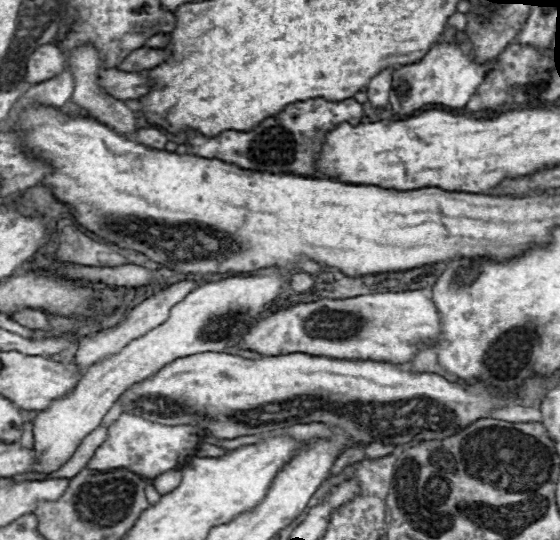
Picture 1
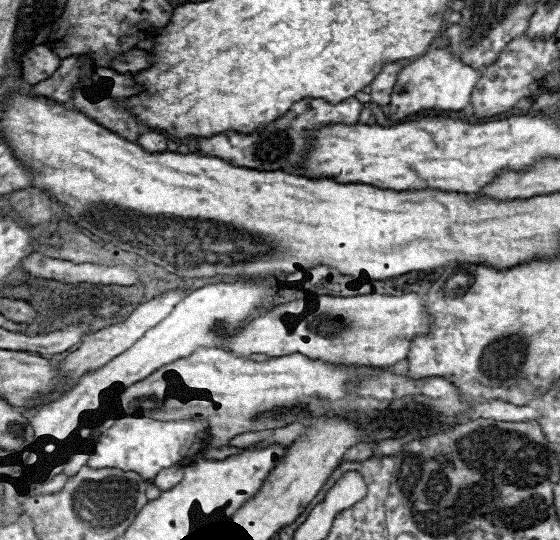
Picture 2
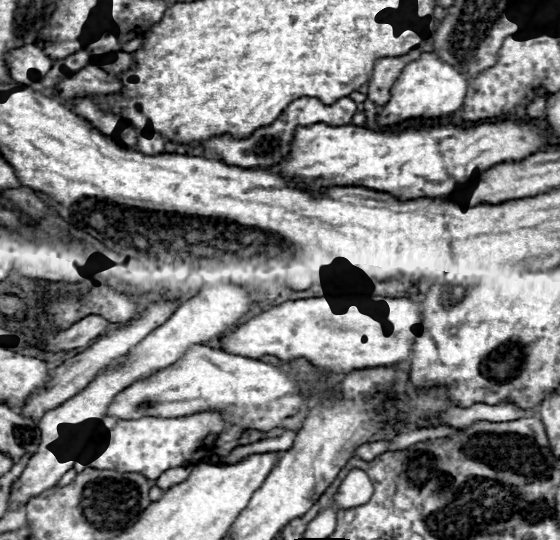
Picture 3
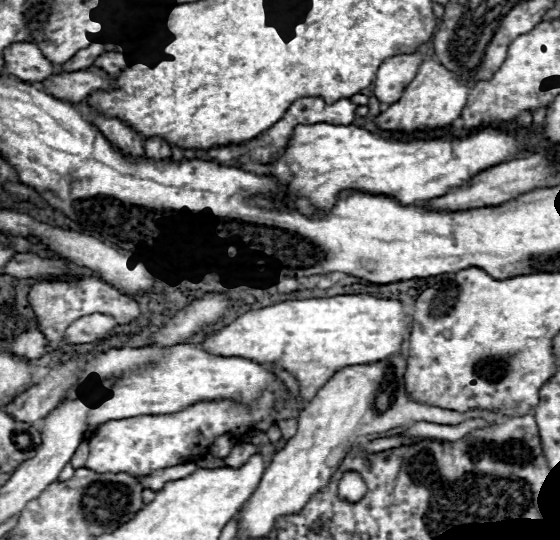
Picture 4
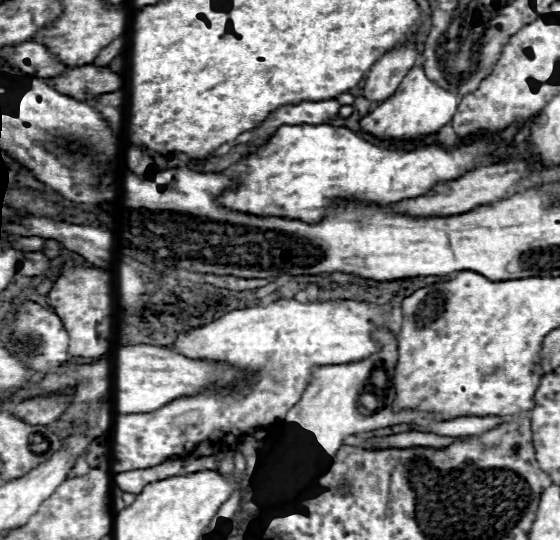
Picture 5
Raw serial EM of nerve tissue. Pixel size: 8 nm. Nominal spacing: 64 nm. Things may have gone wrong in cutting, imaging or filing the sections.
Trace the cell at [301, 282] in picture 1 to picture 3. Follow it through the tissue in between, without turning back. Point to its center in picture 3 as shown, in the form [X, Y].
[299, 281]

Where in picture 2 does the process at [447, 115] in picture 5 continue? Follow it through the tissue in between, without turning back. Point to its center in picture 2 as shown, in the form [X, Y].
[439, 81]

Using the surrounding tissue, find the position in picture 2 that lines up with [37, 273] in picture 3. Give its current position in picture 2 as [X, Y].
[32, 275]

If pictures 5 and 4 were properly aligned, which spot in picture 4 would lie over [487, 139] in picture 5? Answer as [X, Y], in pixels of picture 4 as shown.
[494, 139]

